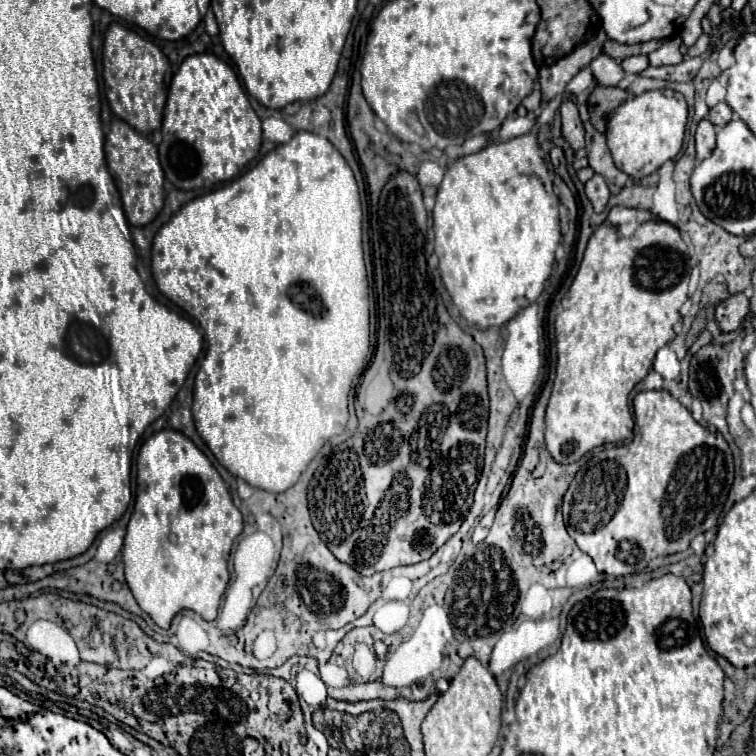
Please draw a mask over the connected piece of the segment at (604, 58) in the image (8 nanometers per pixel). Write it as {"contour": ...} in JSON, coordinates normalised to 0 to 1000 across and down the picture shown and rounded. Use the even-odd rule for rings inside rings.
{"contour":[[[799,69],[780,82],[780,90],[783,90],[786,103],[796,114],[817,114],[817,108],[825,103],[825,93],[823,93],[820,82],[815,82],[812,77],[807,77]]]}

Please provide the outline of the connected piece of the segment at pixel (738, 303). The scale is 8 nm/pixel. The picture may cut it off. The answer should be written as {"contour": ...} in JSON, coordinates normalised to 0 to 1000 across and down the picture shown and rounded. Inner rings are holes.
{"contour":[[[968,389],[947,405],[947,426],[955,439],[968,439],[979,434],[987,415],[989,415],[989,394],[984,389]]]}

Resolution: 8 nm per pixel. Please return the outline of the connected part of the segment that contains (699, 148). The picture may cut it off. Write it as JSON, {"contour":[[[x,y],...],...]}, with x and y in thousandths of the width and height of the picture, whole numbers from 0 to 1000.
{"contour":[[[931,156],[921,169],[921,209],[929,214],[942,204],[942,196],[947,196],[947,169],[937,156]]]}

